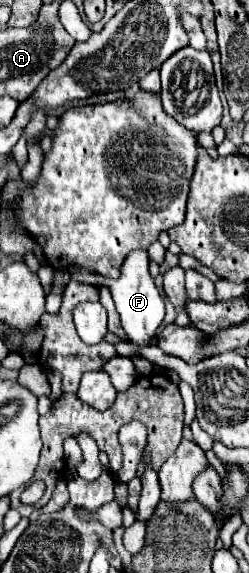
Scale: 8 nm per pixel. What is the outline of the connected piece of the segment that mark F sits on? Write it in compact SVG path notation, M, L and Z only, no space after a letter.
M136 250L126 258L126 262L122 266L122 276L118 280L104 278L104 276L98 276L98 274L90 274L84 268L70 268L70 276L78 282L108 286L110 292L112 292L112 298L116 302L116 310L120 314L120 320L122 320L122 328L126 330L130 342L136 344L136 346L142 346L142 348L150 346L152 338L156 336L160 322L164 320L164 302L162 302L160 292L154 286L154 280L148 272L148 254L144 250Z

